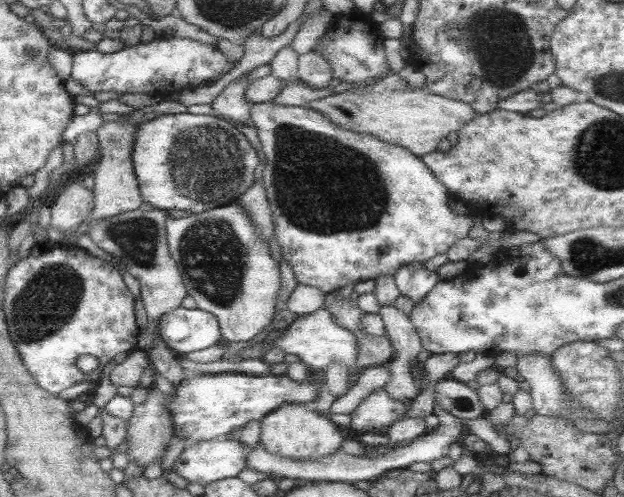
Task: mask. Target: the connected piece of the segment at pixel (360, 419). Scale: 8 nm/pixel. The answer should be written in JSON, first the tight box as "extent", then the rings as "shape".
{"extent":[349,388,408,433],"shape":[[[378,388],[370,392],[370,395],[362,399],[352,413],[349,413],[349,427],[365,433],[373,433],[374,429],[384,433],[391,423],[407,417],[404,416],[407,409],[408,403],[398,403],[382,388]]]}

